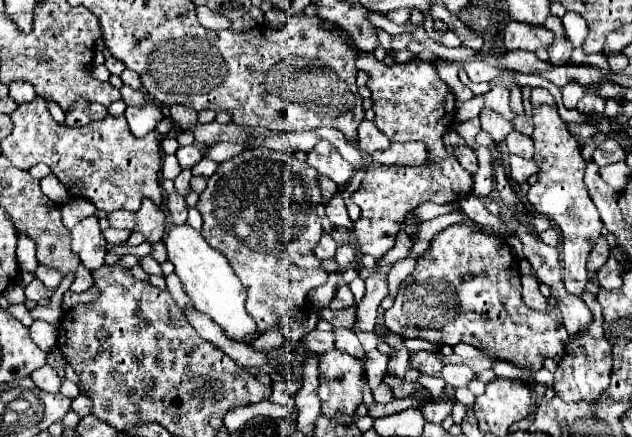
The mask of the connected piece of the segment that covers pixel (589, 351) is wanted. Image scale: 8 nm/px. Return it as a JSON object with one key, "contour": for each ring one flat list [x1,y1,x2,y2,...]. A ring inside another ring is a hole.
{"contour":[[585,293,581,297,585,305,593,311,595,321,589,325,589,331,583,331,577,341,571,341,569,345,569,359,561,363,555,371,555,381,553,381,553,391,555,395,565,401,565,403,591,403,595,405,603,393,609,387,609,377,611,377,611,345,607,343,601,327,601,309,597,307,597,301,593,299,593,293]]}

